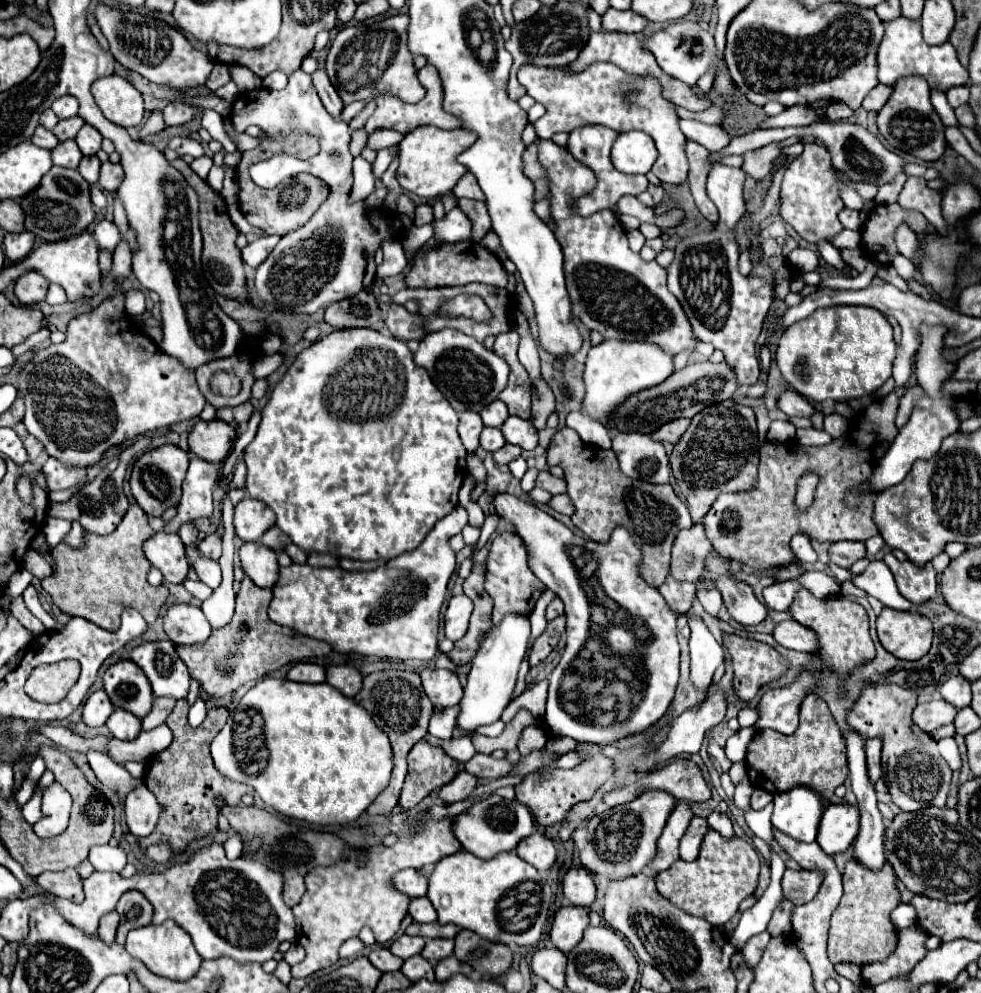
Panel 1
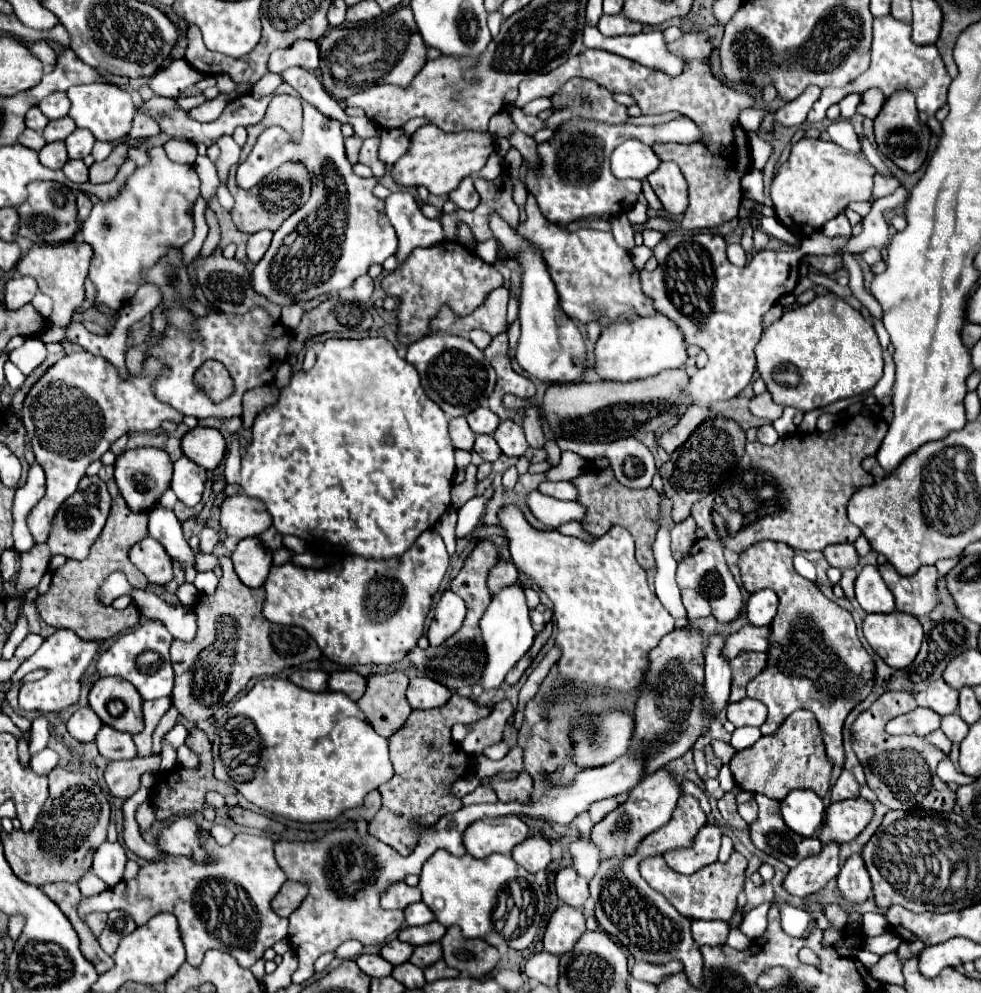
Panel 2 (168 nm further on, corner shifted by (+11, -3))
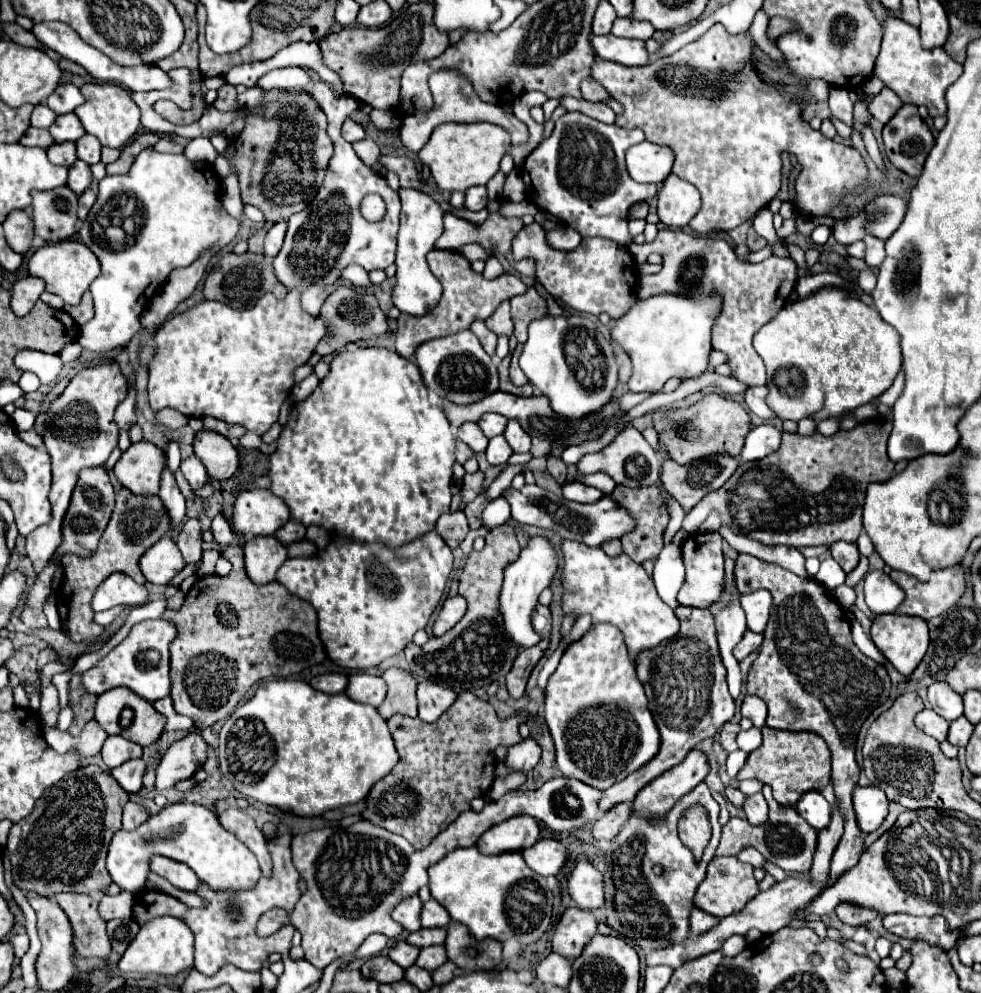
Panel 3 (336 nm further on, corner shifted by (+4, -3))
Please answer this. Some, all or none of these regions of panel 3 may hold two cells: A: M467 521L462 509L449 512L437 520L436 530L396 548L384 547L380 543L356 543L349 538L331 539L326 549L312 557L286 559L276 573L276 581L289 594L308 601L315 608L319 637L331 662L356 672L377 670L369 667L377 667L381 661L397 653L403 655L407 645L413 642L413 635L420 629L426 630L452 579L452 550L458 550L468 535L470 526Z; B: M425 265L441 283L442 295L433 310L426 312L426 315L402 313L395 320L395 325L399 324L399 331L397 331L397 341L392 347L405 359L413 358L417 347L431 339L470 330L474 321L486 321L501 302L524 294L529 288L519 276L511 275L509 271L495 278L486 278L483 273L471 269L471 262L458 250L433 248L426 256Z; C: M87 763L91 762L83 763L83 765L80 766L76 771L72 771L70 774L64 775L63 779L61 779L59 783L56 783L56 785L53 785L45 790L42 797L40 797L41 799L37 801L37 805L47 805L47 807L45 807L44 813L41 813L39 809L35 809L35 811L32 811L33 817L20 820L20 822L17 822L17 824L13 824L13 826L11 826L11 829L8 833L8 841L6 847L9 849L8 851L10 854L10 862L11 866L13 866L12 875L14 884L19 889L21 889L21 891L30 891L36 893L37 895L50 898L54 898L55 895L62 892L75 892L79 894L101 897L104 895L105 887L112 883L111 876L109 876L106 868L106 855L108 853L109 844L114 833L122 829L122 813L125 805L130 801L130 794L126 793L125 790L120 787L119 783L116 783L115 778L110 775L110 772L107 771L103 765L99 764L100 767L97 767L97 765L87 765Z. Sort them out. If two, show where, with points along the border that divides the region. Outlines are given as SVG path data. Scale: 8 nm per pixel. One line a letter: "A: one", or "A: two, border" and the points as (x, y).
A: two, border (436, 529), (436, 532), (451, 550)
B: one
C: one

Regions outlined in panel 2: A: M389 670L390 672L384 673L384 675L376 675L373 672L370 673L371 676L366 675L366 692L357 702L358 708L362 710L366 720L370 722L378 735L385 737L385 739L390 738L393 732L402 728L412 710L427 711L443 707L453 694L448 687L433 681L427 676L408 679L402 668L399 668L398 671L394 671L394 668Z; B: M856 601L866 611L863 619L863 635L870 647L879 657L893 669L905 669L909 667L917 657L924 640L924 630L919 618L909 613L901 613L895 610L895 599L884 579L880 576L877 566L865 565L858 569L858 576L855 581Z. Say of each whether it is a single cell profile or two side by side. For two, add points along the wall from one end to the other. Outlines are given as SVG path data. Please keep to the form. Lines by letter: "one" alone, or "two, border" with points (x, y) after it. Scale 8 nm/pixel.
A: two, border (409, 679), (406, 688), (406, 699), (412, 709)
B: two, border (894, 610), (885, 613), (873, 612), (867, 614)

